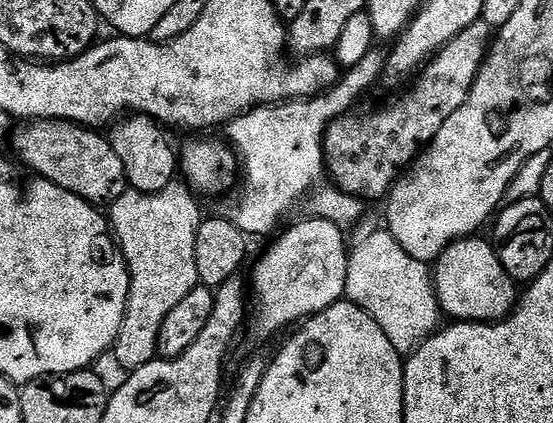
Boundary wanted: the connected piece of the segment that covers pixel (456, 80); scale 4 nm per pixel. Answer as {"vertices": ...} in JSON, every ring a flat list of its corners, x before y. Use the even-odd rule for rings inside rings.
{"vertices":[[479,19,433,56,414,80,416,83,400,99,368,115,348,113,332,121,323,136,325,171,329,177,331,174,330,182,362,201,382,200,419,158,423,148,437,137,441,125,465,105,479,70,487,62,492,42,493,28,484,19]]}

